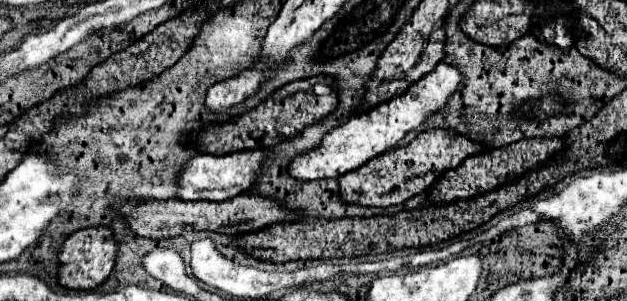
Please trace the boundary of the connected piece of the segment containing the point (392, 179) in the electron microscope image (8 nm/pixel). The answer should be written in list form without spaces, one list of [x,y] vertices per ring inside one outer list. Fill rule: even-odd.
[[[429,129],[421,131],[411,143],[397,147],[389,153],[377,155],[365,165],[347,175],[339,177],[339,193],[343,201],[357,203],[357,205],[371,205],[371,207],[389,207],[395,203],[403,203],[405,199],[419,195],[435,183],[435,179],[443,177],[445,171],[459,167],[463,159],[475,155],[483,149],[481,143],[467,139],[465,135],[451,133],[447,129]]]

